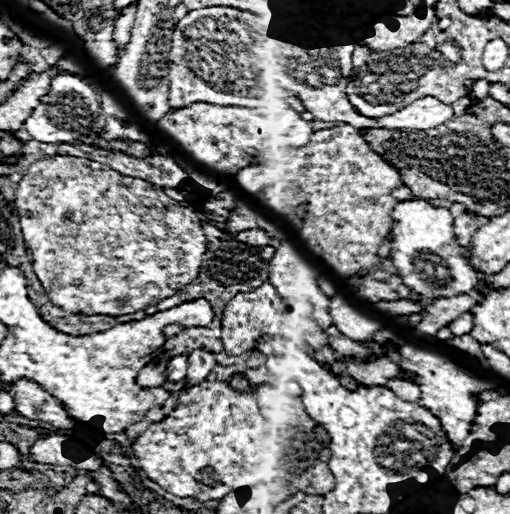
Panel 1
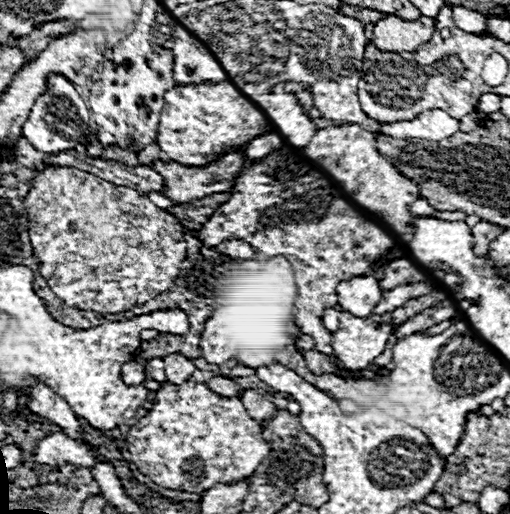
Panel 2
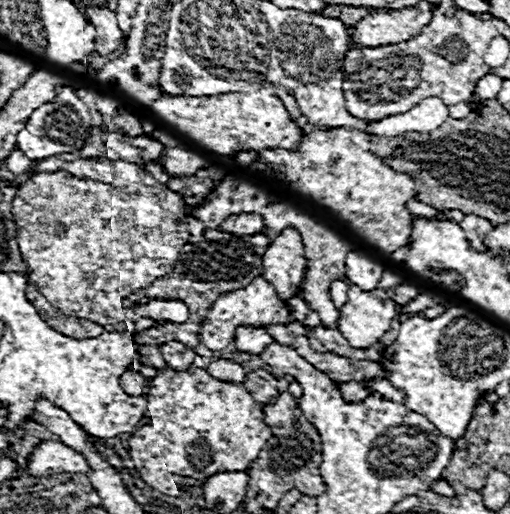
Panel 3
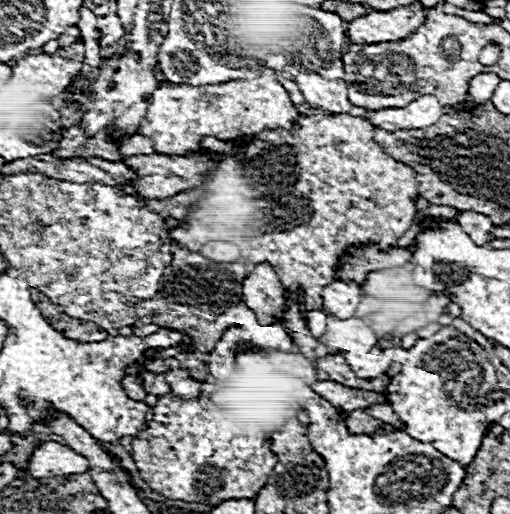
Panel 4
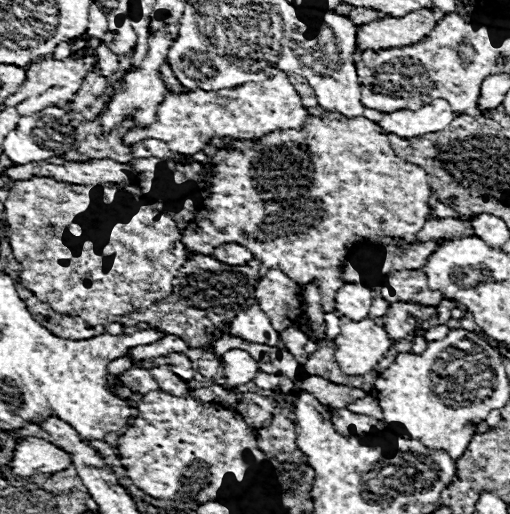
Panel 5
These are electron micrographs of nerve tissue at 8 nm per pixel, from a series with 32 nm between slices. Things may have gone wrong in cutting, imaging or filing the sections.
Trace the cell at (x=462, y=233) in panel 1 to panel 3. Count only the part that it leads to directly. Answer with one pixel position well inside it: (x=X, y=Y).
(x=475, y=228)

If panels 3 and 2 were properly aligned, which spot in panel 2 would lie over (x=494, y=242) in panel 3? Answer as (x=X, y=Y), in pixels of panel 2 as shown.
(x=504, y=247)

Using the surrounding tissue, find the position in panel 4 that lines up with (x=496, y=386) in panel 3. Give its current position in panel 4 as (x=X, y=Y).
(x=501, y=418)

